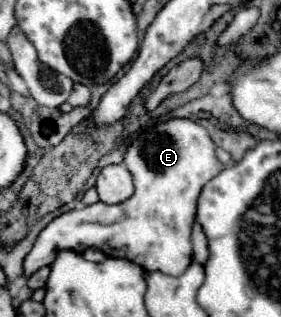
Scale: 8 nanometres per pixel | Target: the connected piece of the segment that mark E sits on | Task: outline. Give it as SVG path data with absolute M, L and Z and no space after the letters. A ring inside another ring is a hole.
M170 118L166 122L148 126L138 132L138 136L130 140L126 154L124 154L124 164L130 170L134 178L134 194L120 202L120 204L90 204L84 208L76 208L70 212L64 212L56 216L36 238L32 250L24 258L24 276L30 278L38 268L50 266L52 258L56 256L56 250L76 250L84 252L86 248L98 248L110 258L126 258L130 262L136 262L144 270L160 270L164 274L182 274L188 264L192 262L192 224L196 218L196 202L206 186L214 176L218 176L226 166L216 158L214 154L216 144L208 136L206 128L196 124L190 118Z

